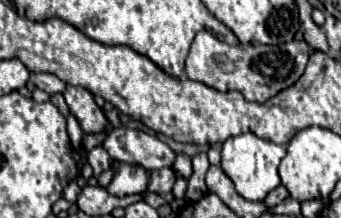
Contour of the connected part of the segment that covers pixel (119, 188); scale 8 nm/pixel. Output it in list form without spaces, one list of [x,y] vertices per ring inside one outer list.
[[[112,162],[116,168],[116,174],[112,182],[108,184],[108,192],[114,196],[130,196],[130,194],[142,194],[148,186],[148,174],[142,166]]]

